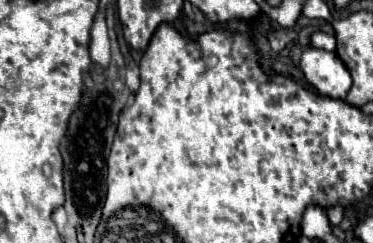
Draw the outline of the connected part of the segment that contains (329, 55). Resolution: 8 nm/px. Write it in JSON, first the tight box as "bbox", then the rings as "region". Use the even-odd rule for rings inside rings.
{"bbox":[301,48,351,98],"region":[[[307,48],[301,54],[301,70],[305,80],[323,96],[345,98],[351,88],[351,76],[345,64],[333,52]]]}

